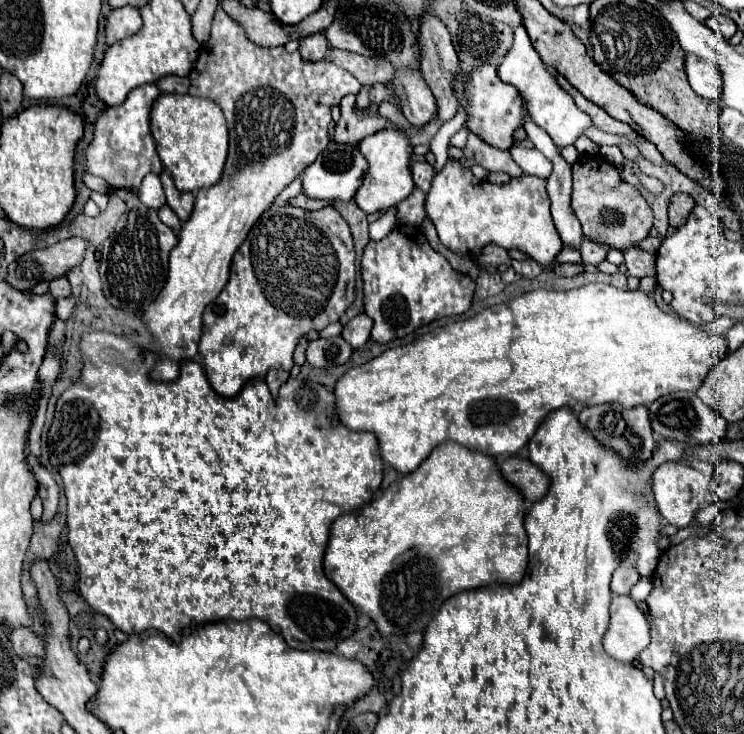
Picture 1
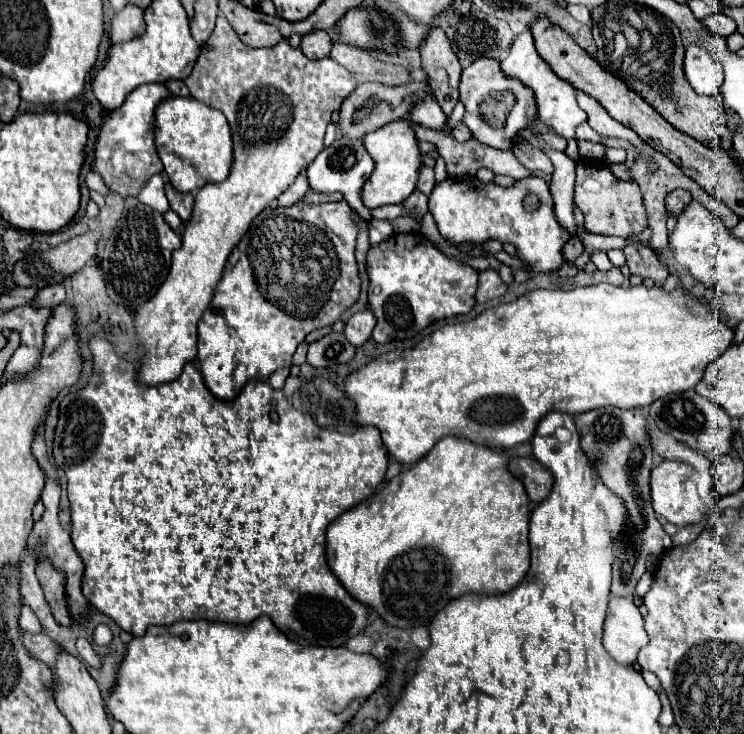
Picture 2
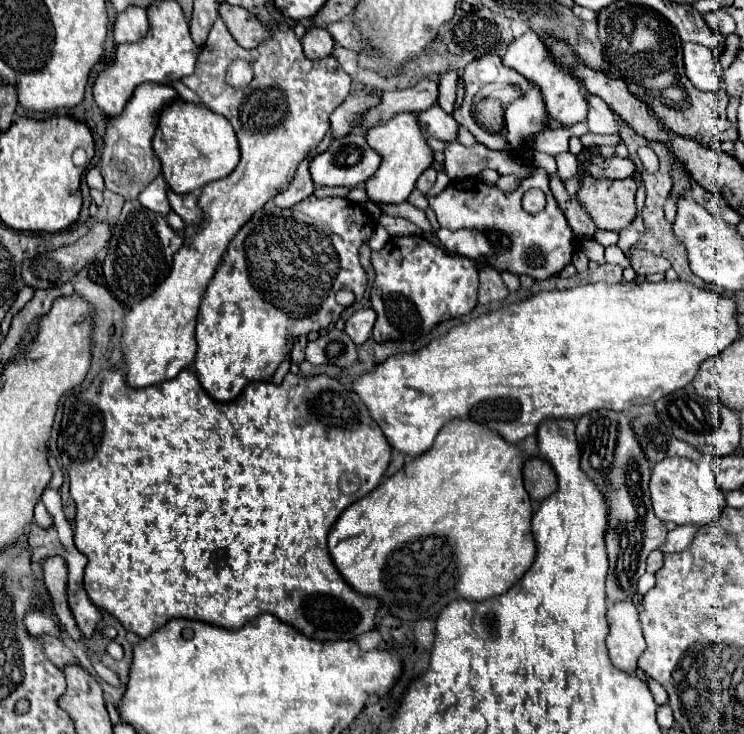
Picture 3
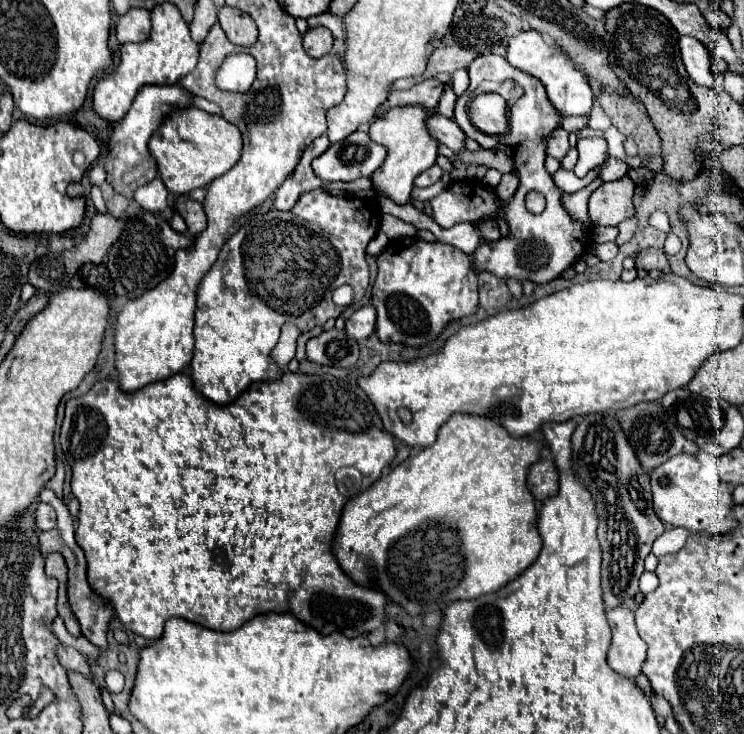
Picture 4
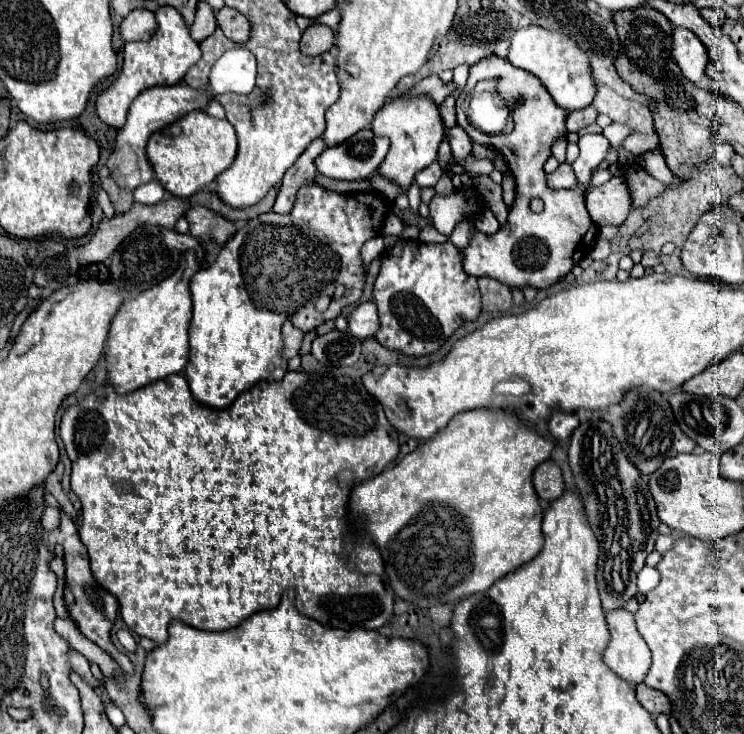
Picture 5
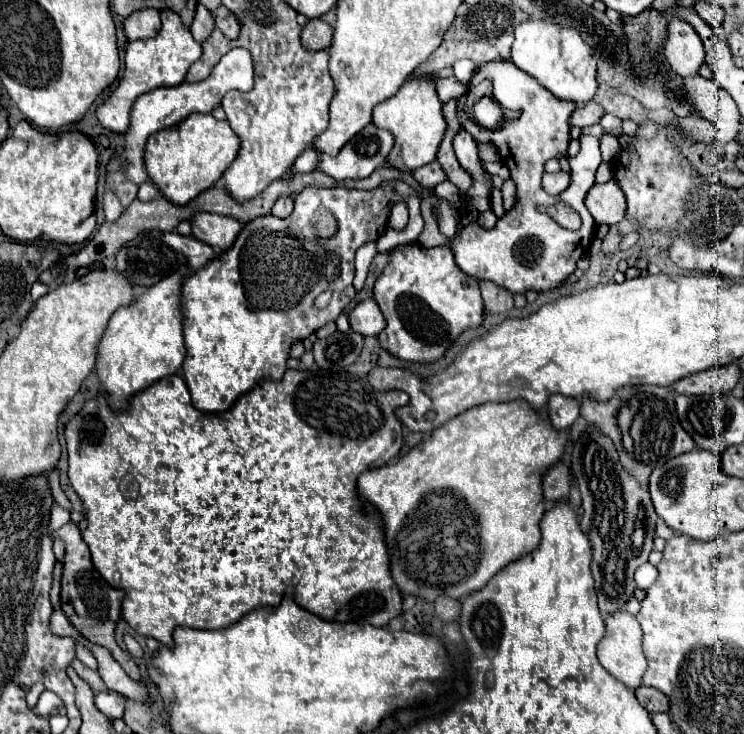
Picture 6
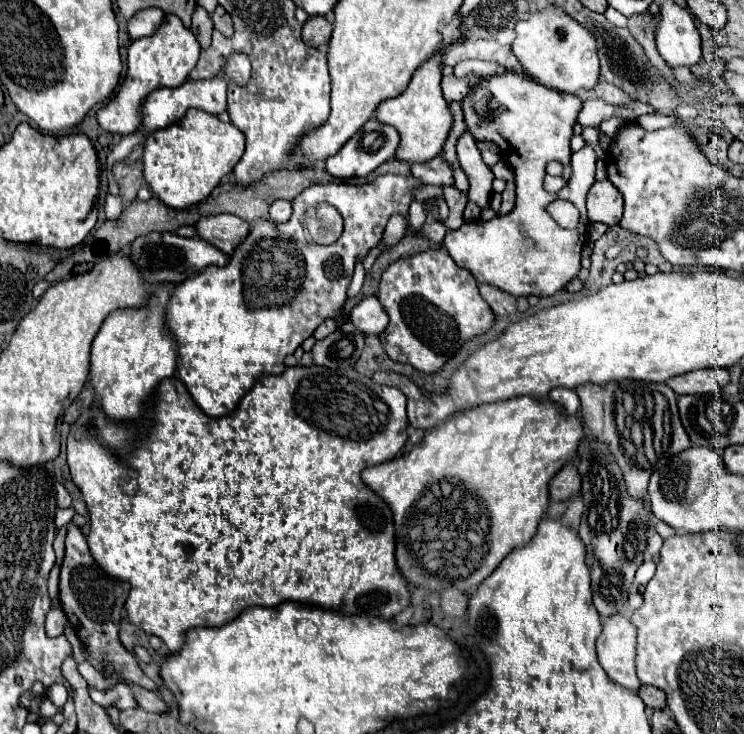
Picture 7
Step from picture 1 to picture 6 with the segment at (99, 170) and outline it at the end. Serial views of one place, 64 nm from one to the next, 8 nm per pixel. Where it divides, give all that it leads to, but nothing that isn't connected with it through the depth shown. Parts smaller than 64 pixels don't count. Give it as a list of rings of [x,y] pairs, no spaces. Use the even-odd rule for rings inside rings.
[[[236,48],[236,50],[230,50],[228,54],[222,56],[222,60],[214,66],[212,74],[198,82],[198,84],[188,84],[188,82],[182,82],[178,86],[170,86],[170,88],[156,88],[156,90],[150,90],[146,94],[142,94],[134,106],[132,106],[132,112],[130,112],[130,126],[124,134],[124,148],[120,152],[116,152],[112,156],[112,160],[118,160],[118,162],[124,162],[124,174],[126,178],[132,182],[132,184],[144,184],[148,182],[148,172],[146,172],[146,166],[144,166],[144,146],[146,146],[146,140],[150,134],[162,130],[162,128],[170,128],[174,124],[178,124],[180,120],[184,120],[188,114],[192,112],[212,112],[222,96],[228,92],[228,90],[238,90],[238,92],[250,92],[254,88],[254,62],[252,62],[252,54],[244,48]]]

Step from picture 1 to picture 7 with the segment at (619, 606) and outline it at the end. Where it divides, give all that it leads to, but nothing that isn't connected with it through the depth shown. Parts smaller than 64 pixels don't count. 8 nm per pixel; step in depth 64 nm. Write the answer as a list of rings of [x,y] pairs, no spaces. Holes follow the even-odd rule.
[[[610,616],[596,640],[596,652],[602,668],[616,684],[636,692],[640,680],[636,676],[636,626],[628,616]]]

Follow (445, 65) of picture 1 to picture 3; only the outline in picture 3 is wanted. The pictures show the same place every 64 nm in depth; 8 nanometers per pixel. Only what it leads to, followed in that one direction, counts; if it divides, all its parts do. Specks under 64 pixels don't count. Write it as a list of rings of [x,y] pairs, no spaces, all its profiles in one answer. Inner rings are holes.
[[[450,68],[440,74],[440,78],[438,78],[438,106],[446,114],[452,114],[452,110],[454,110],[456,86],[458,86],[458,70],[456,68]]]

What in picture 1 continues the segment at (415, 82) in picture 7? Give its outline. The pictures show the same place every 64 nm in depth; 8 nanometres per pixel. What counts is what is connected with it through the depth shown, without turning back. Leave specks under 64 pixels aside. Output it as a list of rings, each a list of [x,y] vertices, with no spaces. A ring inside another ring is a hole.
[[[384,128],[368,138],[364,138],[358,144],[362,156],[368,160],[368,172],[364,174],[362,186],[358,188],[354,202],[356,206],[364,212],[364,214],[374,214],[374,212],[382,212],[390,206],[396,206],[400,200],[404,200],[412,190],[414,190],[414,182],[410,176],[410,152],[412,146],[408,144],[408,138],[398,132],[396,128]]]

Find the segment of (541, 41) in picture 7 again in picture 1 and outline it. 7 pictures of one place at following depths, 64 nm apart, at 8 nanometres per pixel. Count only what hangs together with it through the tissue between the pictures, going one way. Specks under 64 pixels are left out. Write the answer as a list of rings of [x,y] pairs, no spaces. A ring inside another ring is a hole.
[[[518,26],[514,30],[514,44],[512,44],[510,52],[506,54],[504,62],[498,66],[498,76],[506,84],[514,84],[518,88],[518,92],[522,96],[522,102],[526,106],[526,114],[540,128],[544,128],[550,134],[556,148],[566,148],[566,146],[574,144],[584,134],[584,130],[596,128],[592,118],[586,112],[578,110],[574,100],[558,86],[554,76],[544,68],[544,62],[534,52],[534,46],[530,44],[530,38],[528,38],[528,34],[522,26]]]

